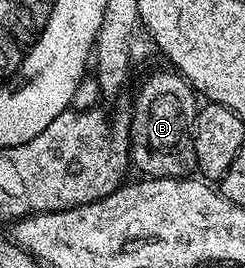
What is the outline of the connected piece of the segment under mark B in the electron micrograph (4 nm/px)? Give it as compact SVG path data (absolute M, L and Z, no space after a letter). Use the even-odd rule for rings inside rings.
M166 69L148 74L134 97L134 114L128 117L130 160L133 168L138 168L142 172L139 174L146 177L188 177L195 172L198 164L194 150L194 123L198 119L200 97L181 73Z

